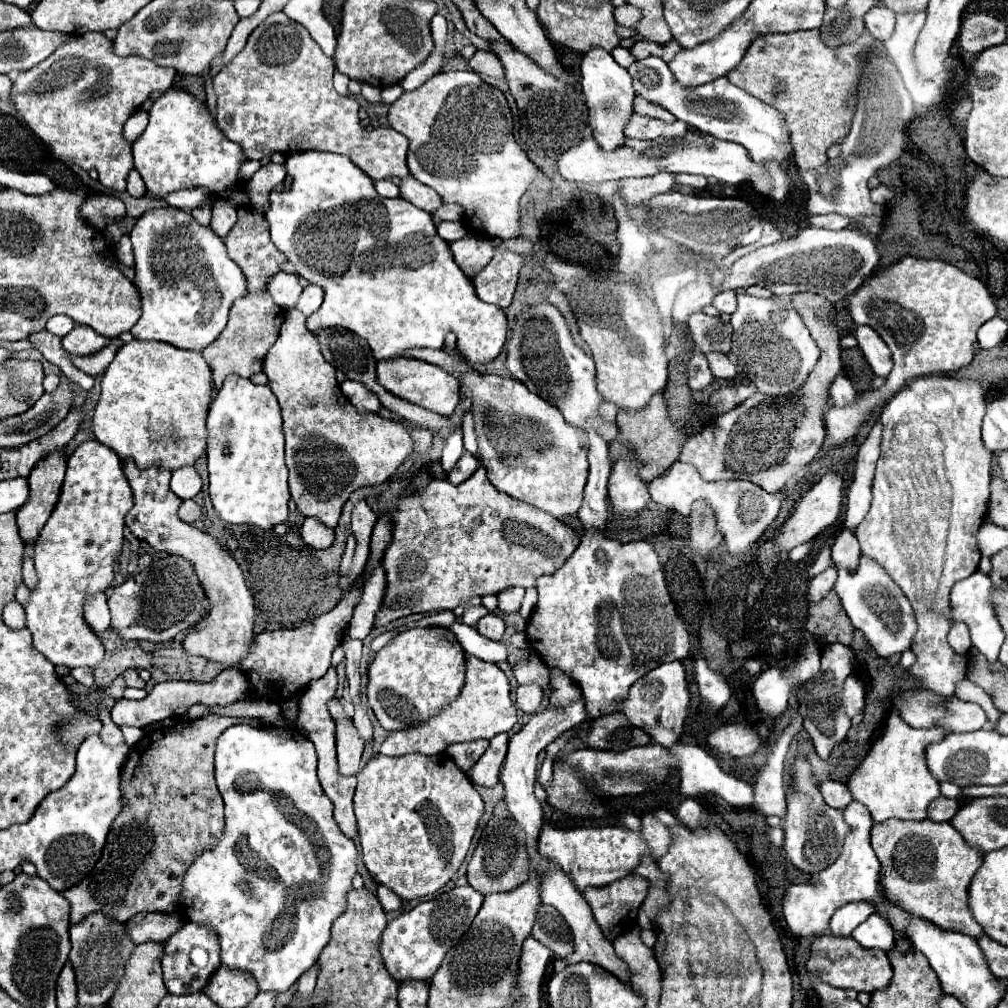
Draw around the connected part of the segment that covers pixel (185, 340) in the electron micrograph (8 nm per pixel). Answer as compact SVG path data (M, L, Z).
M178 208L148 210L138 218L130 238L136 258L134 284L142 296L142 316L130 332L138 340L160 340L202 352L226 328L232 302L246 296L240 266L228 258L220 236Z

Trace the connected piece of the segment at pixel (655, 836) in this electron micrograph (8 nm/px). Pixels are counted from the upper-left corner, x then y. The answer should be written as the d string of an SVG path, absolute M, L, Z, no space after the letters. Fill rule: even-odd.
M652 814L642 816L642 834L634 834L624 826L590 826L574 829L552 828L544 823L538 840L538 850L542 856L548 856L552 862L558 862L574 884L584 890L586 886L606 886L614 880L620 880L632 874L632 868L650 854L658 860L670 846L670 830L658 822Z

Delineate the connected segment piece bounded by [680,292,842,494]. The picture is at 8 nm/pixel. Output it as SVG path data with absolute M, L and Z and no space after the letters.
M810 292L794 296L804 324L816 344L822 346L822 356L808 374L802 390L796 390L796 396L768 396L756 392L734 410L718 416L702 432L688 438L680 452L680 460L692 464L704 480L740 478L758 484L770 494L780 494L788 488L788 482L816 458L826 438L824 414L830 406L830 384L842 370L838 330L836 326L826 326L822 314L816 314L824 300L826 298Z

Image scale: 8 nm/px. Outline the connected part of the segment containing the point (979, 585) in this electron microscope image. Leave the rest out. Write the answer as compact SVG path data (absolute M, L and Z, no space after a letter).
M974 572L970 578L958 582L954 586L954 590L950 592L950 606L952 606L952 614L954 614L954 622L966 622L972 634L972 644L990 660L994 662L998 658L1000 646L1004 642L1004 630L998 622L996 610L992 606L992 592L996 590L994 582L990 580L990 576L982 574L982 572Z

